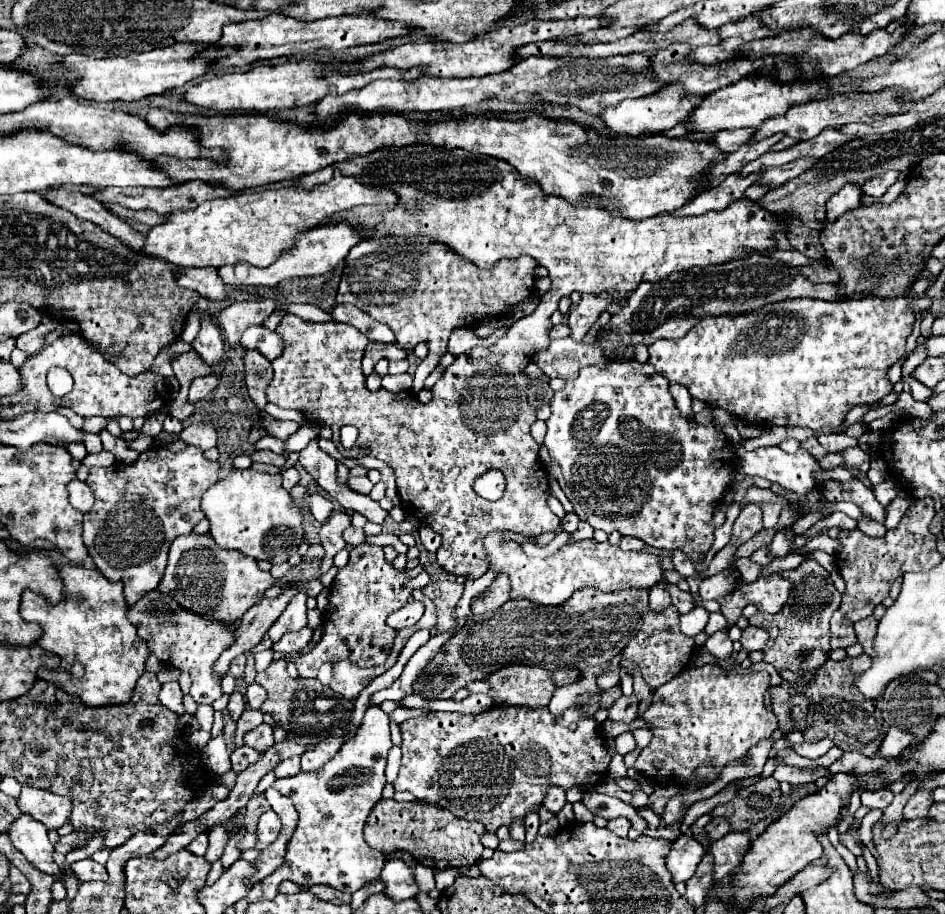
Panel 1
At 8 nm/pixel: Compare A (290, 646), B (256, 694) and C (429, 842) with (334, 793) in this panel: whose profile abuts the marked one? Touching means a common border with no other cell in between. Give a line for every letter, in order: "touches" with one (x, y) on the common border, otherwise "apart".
A: apart
B: apart
C: touches (363, 831)

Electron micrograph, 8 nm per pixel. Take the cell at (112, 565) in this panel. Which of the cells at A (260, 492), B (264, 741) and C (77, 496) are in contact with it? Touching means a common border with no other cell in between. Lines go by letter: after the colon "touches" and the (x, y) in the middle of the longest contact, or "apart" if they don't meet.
A: touches (202, 496)
B: apart
C: touches (94, 497)

